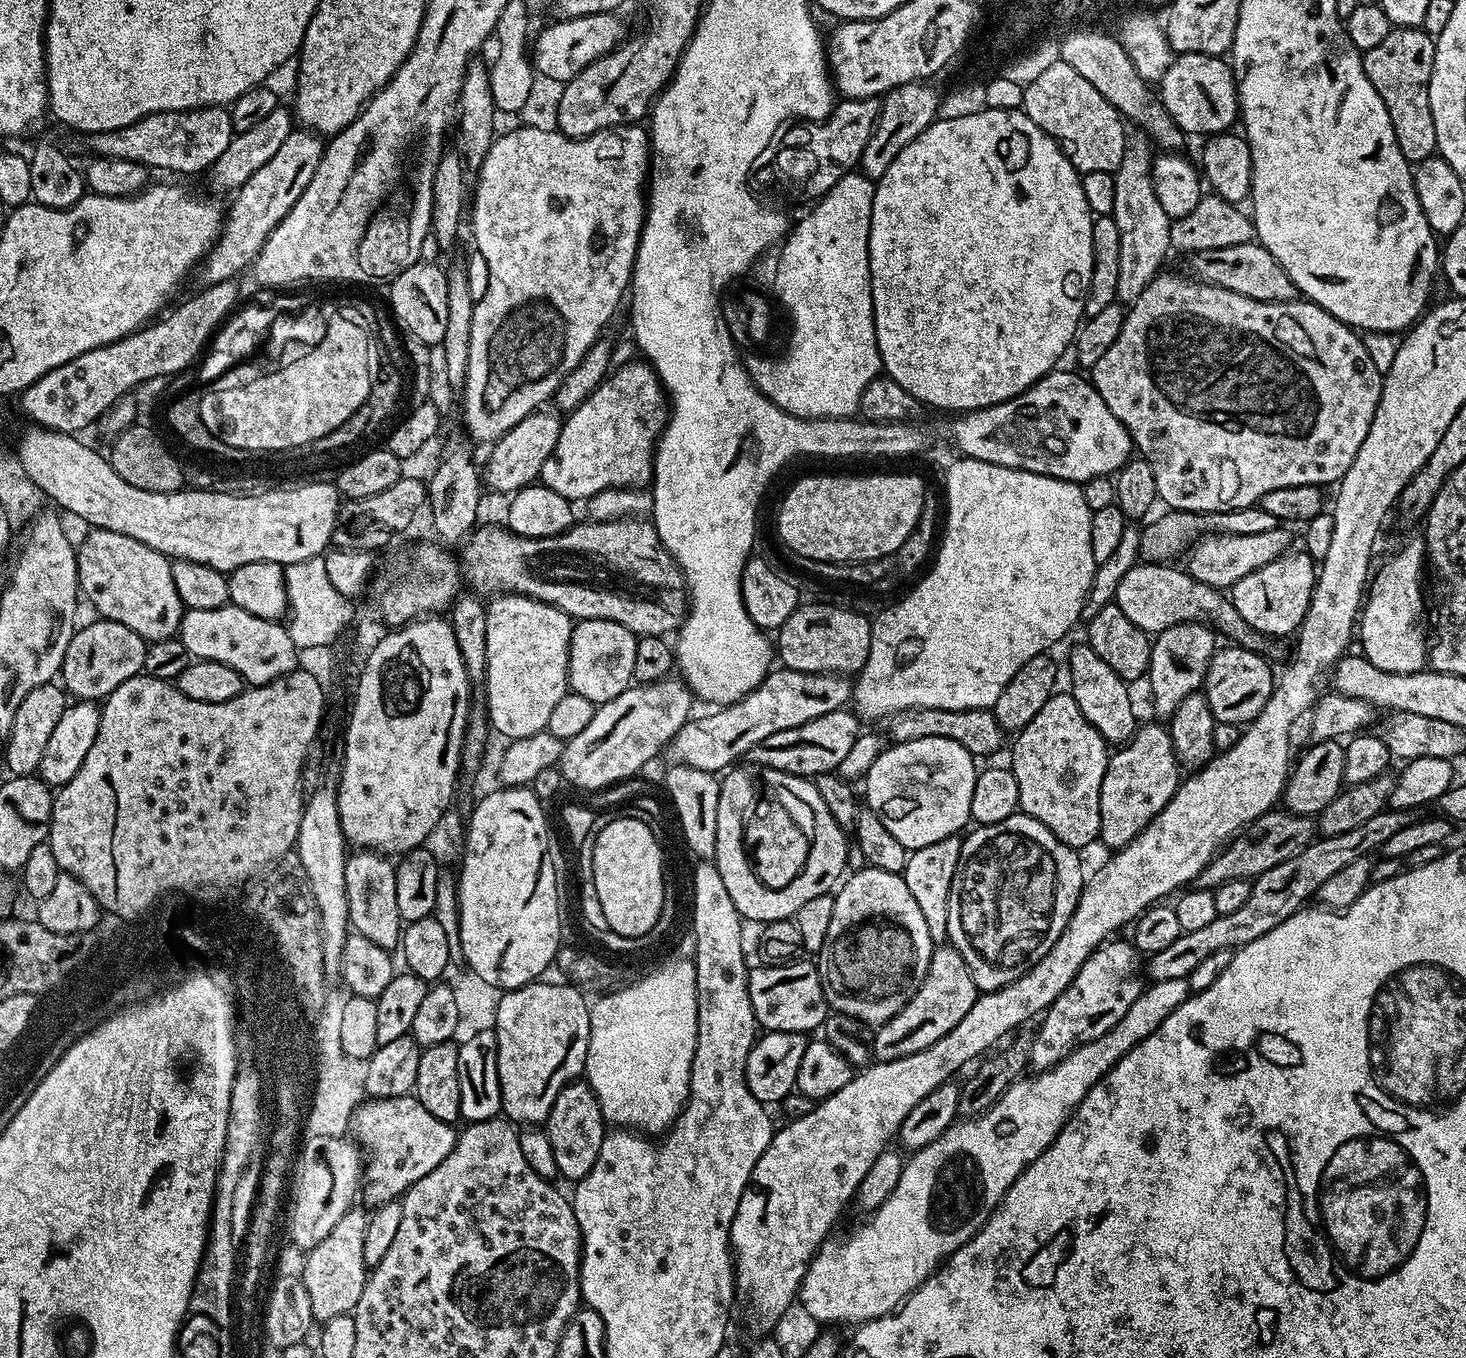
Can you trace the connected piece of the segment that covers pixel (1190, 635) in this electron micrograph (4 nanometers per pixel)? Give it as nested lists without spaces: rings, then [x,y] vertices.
[[[1179,624],[1155,633],[1146,673],[1152,691],[1152,708],[1160,718],[1170,718],[1182,706],[1182,698],[1201,691],[1212,656],[1218,650],[1217,633],[1207,624]]]

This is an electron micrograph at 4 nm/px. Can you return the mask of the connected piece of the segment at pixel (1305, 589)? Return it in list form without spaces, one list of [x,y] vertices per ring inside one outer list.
[[[1289,550],[1274,562],[1262,566],[1262,570],[1254,570],[1254,574],[1246,574],[1246,578],[1239,580],[1230,589],[1232,605],[1236,607],[1238,614],[1242,614],[1245,622],[1265,638],[1291,637],[1299,629],[1310,606],[1317,571],[1317,565],[1307,552]]]

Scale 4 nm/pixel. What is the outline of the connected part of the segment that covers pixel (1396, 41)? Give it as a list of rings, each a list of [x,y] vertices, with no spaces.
[[[1393,27],[1392,32],[1386,34],[1386,38],[1379,46],[1374,46],[1374,50],[1363,53],[1366,78],[1370,78],[1382,102],[1386,102],[1398,150],[1402,150],[1402,154],[1409,162],[1419,162],[1436,152],[1434,114],[1430,114],[1428,97],[1435,53],[1436,41],[1423,27]]]

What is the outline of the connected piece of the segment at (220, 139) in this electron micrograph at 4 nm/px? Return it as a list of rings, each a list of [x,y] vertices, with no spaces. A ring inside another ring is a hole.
[[[217,106],[188,108],[184,112],[155,112],[125,128],[91,133],[87,140],[96,156],[129,160],[149,170],[161,168],[164,172],[181,172],[184,176],[192,176],[195,172],[207,173],[226,151],[226,146],[230,146],[233,135],[231,111],[227,107]]]

